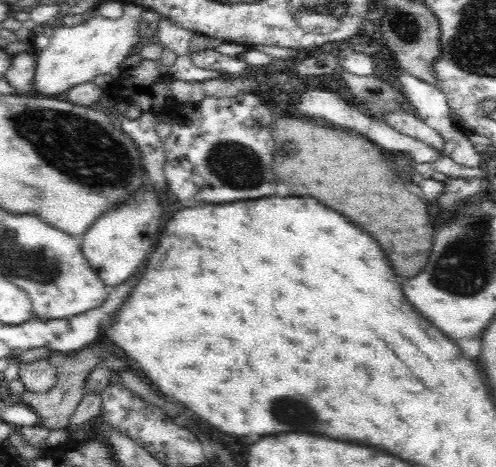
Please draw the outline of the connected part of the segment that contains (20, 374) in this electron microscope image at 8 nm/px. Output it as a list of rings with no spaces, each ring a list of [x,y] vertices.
[[[38,360],[20,364],[17,371],[17,380],[23,389],[30,393],[46,393],[58,383],[59,372],[49,360]]]

